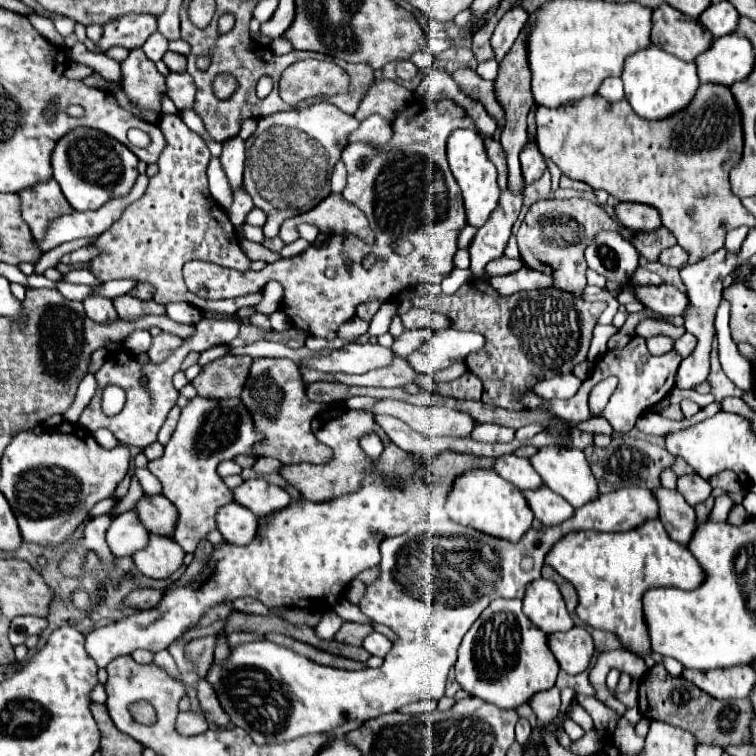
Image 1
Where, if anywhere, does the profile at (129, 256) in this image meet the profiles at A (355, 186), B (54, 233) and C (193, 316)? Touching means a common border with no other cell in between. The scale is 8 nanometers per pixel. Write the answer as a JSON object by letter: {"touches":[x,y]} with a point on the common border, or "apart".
{"A":{"touches":[215,264]},"B":{"touches":[125,208]},"C":{"touches":[185,302]}}

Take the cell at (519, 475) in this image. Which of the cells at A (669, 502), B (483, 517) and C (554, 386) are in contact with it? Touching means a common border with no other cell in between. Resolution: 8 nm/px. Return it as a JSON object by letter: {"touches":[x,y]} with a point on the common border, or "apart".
{"A":"apart","B":{"touches":[506,480]},"C":"apart"}

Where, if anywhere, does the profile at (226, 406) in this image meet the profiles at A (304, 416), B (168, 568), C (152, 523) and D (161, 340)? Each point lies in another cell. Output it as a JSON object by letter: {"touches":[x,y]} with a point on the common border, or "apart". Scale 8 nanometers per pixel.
{"A":{"touches":[253,424]},"B":{"touches":[178,544]},"C":{"touches":[174,509]},"D":"apart"}

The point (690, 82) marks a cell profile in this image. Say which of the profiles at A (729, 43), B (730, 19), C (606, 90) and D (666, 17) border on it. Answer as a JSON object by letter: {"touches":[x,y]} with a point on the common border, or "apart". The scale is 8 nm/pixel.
{"A":{"touches":[696,72]},"B":"apart","C":{"touches":[622,87]},"D":{"touches":[671,53]}}

